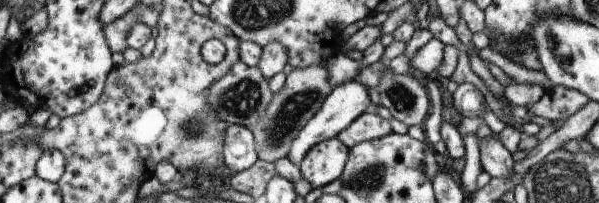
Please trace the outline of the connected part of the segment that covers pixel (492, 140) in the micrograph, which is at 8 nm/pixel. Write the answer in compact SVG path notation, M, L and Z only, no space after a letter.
M502 136L478 138L479 161L481 169L492 177L510 177L512 175L513 159L506 149Z

